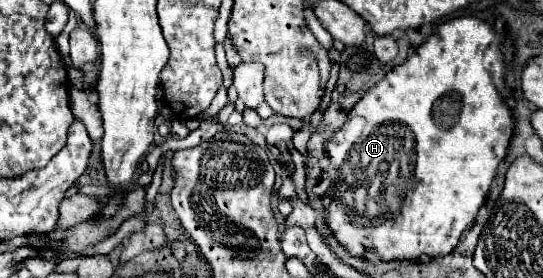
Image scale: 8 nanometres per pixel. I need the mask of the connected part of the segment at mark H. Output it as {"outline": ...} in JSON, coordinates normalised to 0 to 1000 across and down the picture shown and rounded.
{"outline":[[[849,58],[849,65],[834,65],[834,72],[812,86],[805,101],[805,115],[794,122],[786,158],[775,158],[738,237],[720,245],[705,288],[698,288],[687,317],[680,317],[672,331],[672,345],[639,410],[639,432],[628,453],[628,468],[621,468],[613,482],[613,496],[602,511],[606,590],[595,612],[599,612],[599,633],[610,640],[610,676],[595,705],[595,719],[602,719],[599,806],[610,827],[610,842],[617,849],[617,863],[632,892],[639,892],[650,921],[665,921],[665,892],[691,899],[694,921],[709,942],[716,942],[716,935],[757,935],[761,942],[761,935],[772,935],[775,914],[786,914],[794,928],[823,921],[842,885],[853,835],[867,813],[882,748],[893,727],[893,698],[912,640],[919,583],[930,568],[930,547],[934,547],[934,525],[937,525],[937,504],[945,482],[945,417],[923,353],[923,324],[930,309],[930,288],[926,288],[930,230],[926,230],[926,194],[919,187],[923,144],[926,137],[908,108],[904,86],[897,86],[875,58]]]}

